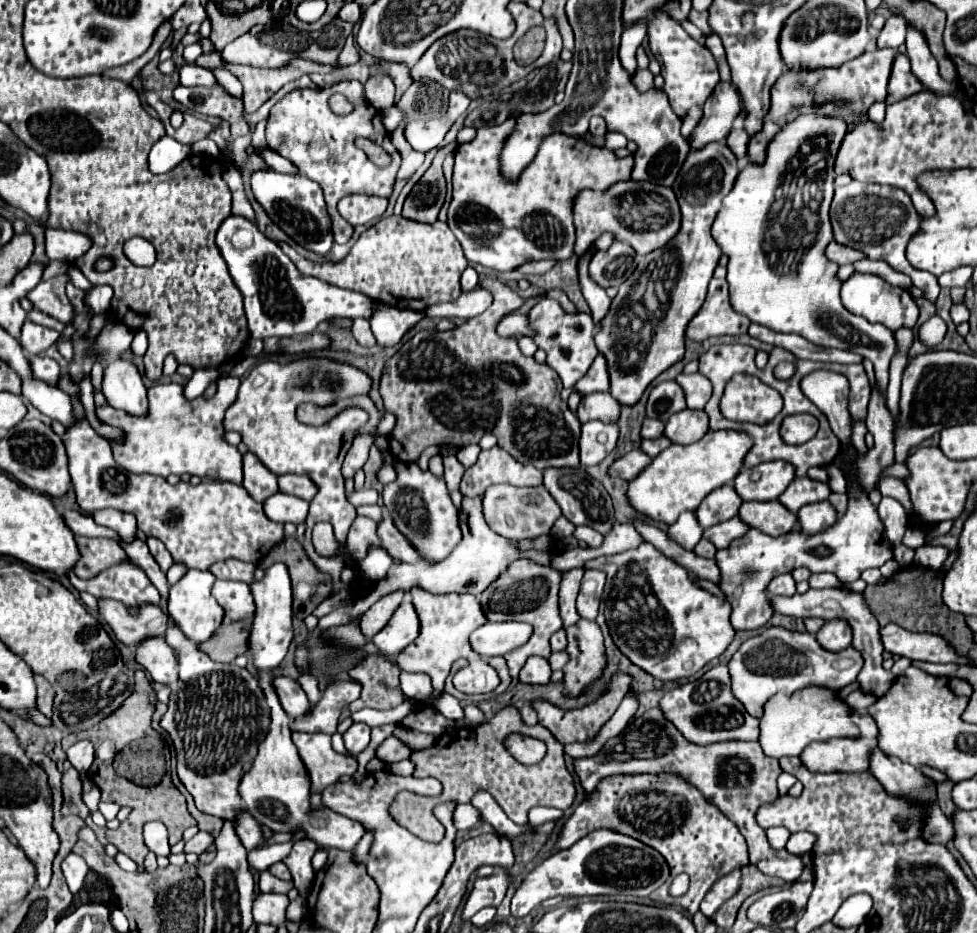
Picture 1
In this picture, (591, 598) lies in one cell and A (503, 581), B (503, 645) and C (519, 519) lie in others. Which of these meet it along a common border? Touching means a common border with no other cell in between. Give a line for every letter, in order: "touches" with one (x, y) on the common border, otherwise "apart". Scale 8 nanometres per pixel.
A: apart
B: apart
C: apart

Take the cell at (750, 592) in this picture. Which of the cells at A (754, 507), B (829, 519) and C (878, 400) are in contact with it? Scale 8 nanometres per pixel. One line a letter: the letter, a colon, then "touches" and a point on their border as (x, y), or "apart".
A: touches (769, 534)
B: touches (820, 530)
C: touches (860, 480)

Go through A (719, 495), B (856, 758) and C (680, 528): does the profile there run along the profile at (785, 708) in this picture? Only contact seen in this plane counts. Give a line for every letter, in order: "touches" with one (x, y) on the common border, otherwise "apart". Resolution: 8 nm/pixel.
A: apart
B: touches (835, 737)
C: apart

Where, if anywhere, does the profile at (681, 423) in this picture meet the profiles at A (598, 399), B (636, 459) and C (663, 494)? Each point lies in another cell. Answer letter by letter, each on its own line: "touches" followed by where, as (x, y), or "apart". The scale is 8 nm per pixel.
A: apart
B: apart
C: touches (691, 443)

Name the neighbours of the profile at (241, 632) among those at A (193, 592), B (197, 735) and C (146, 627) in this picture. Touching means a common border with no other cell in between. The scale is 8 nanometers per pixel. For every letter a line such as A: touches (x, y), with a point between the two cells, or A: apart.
A: touches (213, 635)
B: touches (212, 658)
C: apart

